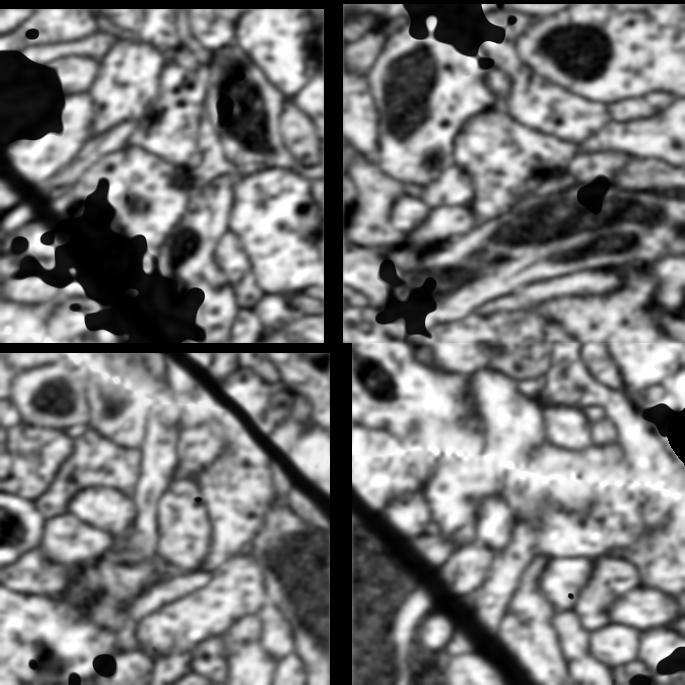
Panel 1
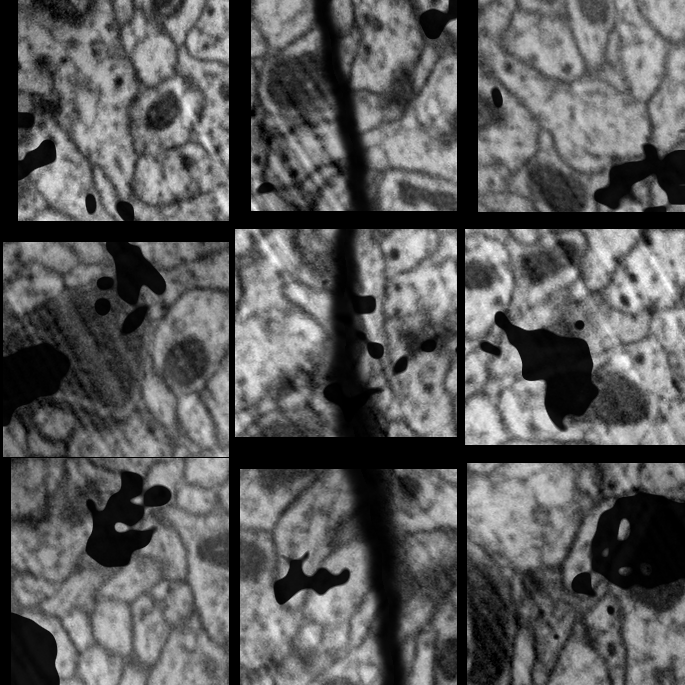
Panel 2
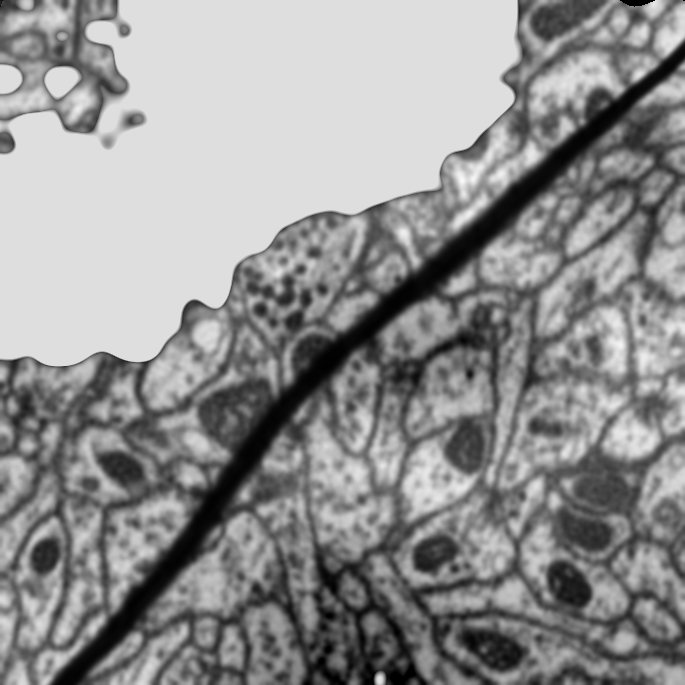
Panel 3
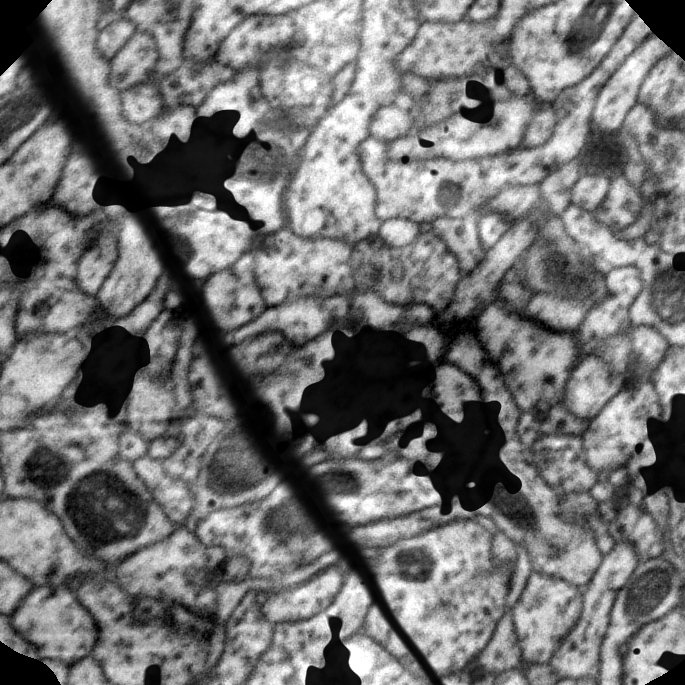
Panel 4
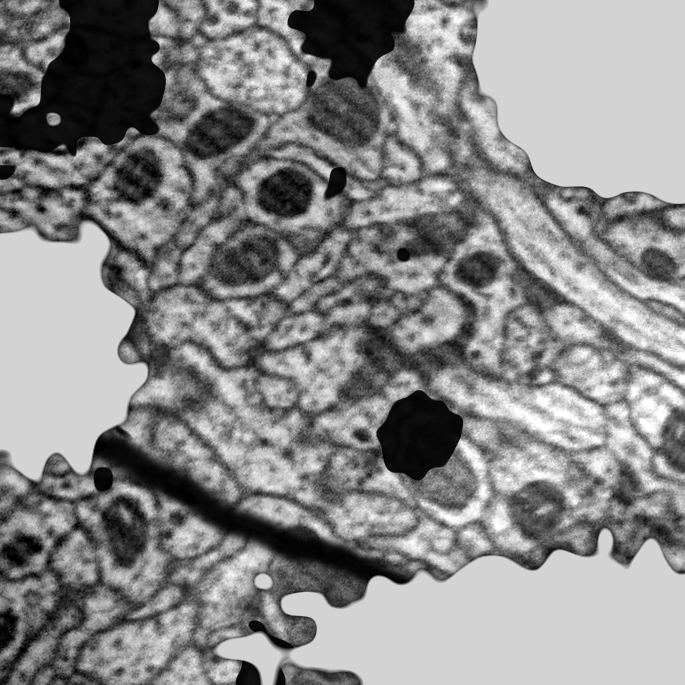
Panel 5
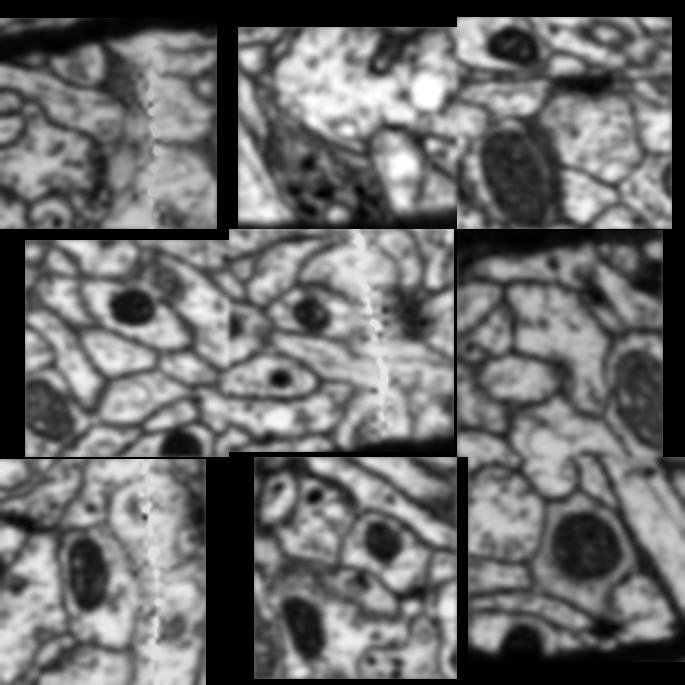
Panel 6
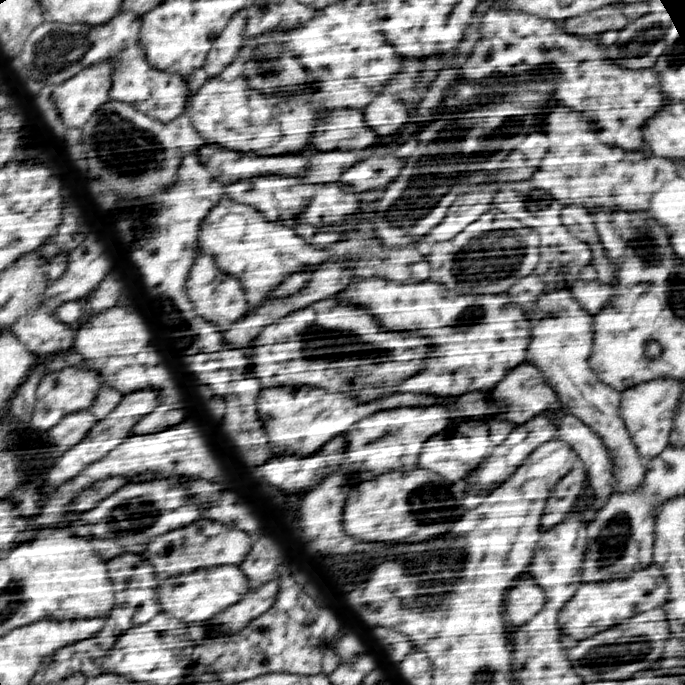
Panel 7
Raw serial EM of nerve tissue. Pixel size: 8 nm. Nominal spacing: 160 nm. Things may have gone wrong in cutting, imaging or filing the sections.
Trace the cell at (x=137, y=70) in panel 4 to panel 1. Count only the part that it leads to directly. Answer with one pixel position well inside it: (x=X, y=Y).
(x=250, y=671)

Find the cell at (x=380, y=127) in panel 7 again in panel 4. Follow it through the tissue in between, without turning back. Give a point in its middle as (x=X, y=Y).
(x=305, y=642)

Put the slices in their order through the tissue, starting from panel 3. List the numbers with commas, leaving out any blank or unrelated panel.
3, 6, 5, 2, 1, 7, 4

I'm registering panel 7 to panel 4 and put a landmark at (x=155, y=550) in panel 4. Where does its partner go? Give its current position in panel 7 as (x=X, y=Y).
(x=597, y=187)

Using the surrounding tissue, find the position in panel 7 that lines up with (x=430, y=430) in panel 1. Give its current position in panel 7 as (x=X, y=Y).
(x=458, y=366)

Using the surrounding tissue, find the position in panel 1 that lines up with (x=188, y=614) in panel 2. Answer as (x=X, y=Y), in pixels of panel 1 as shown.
(x=600, y=572)

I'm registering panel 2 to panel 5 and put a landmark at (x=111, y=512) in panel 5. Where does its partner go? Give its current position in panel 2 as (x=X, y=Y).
(x=161, y=102)

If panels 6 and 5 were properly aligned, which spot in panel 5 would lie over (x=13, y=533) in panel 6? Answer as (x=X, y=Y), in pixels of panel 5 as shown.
(x=50, y=512)

